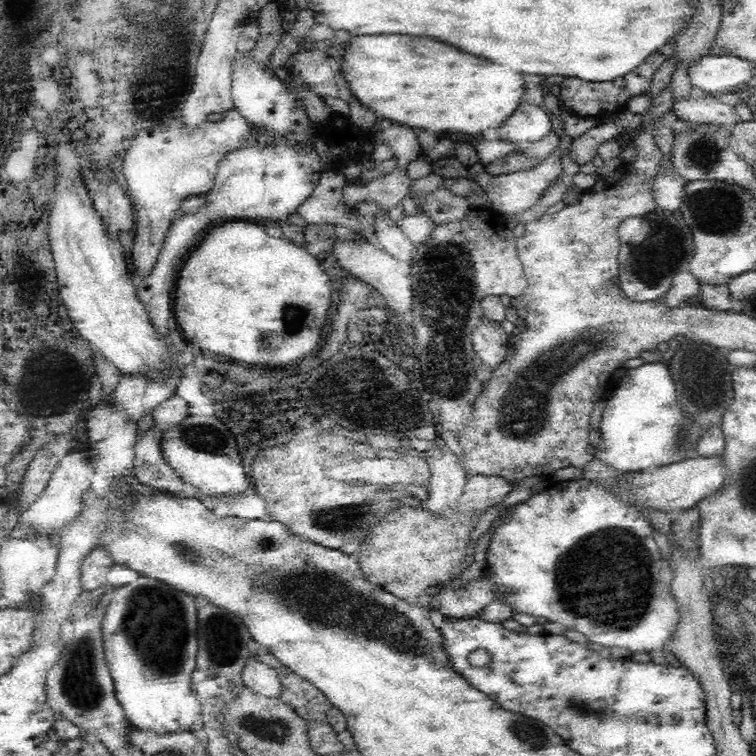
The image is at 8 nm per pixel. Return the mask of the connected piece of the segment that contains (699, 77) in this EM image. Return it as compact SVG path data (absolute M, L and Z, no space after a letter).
M703 56L688 67L690 84L706 94L736 90L754 72L755 63L736 56Z

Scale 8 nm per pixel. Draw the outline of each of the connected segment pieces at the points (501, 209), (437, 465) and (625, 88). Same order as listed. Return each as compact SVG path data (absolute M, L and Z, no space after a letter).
M560 143L542 162L540 166L536 166L533 170L520 171L513 173L506 173L501 175L491 175L484 171L482 165L478 165L471 171L467 178L476 181L478 186L486 192L487 200L490 200L489 208L492 212L499 213L500 216L516 216L526 212L542 194L542 191L548 186L548 183L560 172L562 169L562 145Z
M443 440L430 442L429 450L424 455L432 476L430 486L426 488L428 497L420 503L432 514L451 515L467 483L467 473L456 454L444 446Z
M682 17L679 27L675 33L668 37L654 52L651 52L638 66L635 66L630 72L615 78L610 82L586 82L574 77L565 77L560 84L559 104L566 108L567 112L576 116L576 118L595 118L603 119L605 116L621 114L627 110L626 104L632 98L646 96L649 94L653 85L654 74L666 62L666 59L675 52L676 42L685 32L690 24L690 18Z

